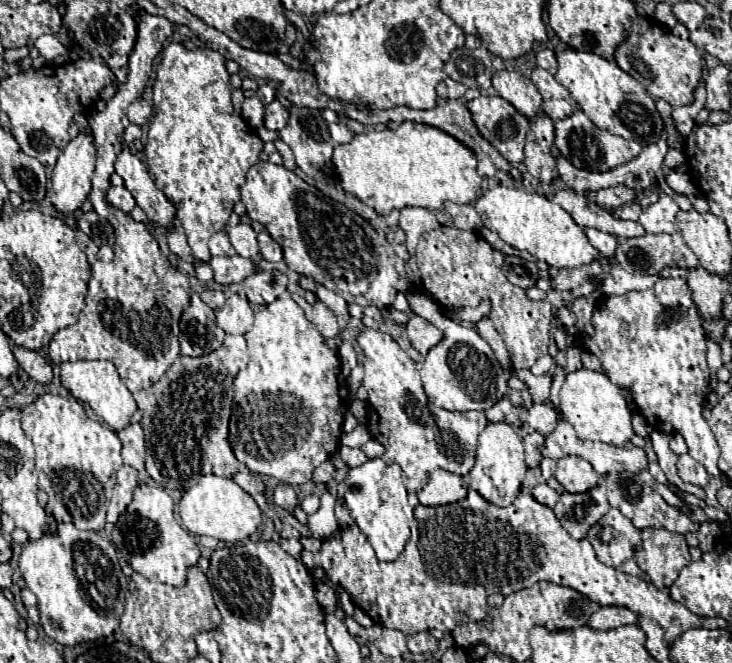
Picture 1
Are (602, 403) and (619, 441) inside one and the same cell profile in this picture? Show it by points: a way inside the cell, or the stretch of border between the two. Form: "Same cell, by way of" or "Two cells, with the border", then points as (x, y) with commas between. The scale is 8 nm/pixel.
Same cell, by way of (606, 422)

